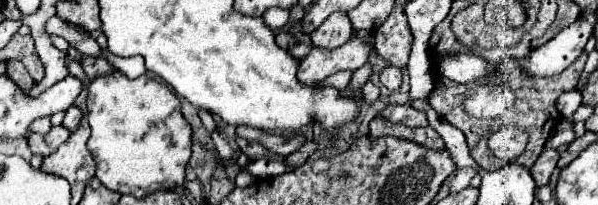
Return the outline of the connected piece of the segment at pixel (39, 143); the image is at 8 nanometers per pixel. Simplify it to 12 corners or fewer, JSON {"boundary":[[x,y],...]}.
{"boundary":[[59,125],[47,135],[29,133],[33,155],[47,157],[69,139],[69,131]]}

